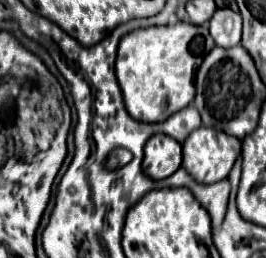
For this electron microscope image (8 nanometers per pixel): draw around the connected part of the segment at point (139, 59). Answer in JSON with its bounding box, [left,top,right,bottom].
[115,22,213,122]

